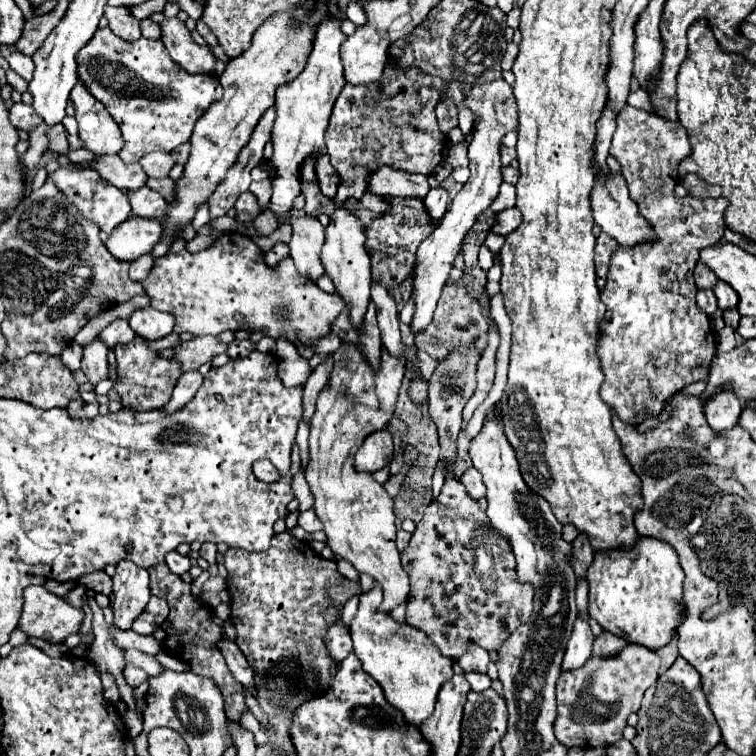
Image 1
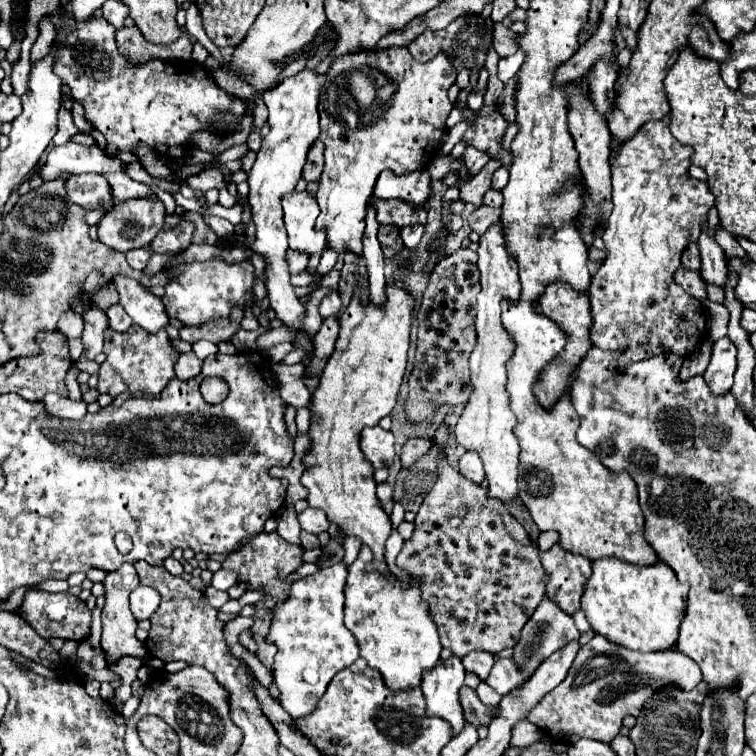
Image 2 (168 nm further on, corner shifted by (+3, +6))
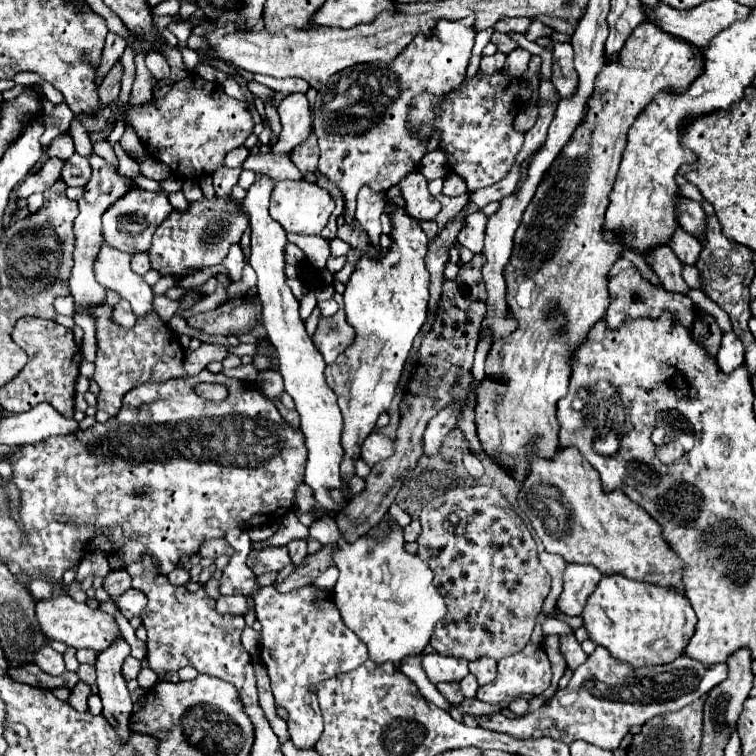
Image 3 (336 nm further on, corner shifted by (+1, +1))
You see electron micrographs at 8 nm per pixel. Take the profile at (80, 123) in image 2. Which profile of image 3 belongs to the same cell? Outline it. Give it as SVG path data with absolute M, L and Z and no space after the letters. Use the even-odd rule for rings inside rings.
M72 121L70 135L72 135L72 139L74 139L76 153L82 155L82 157L90 157L90 153L92 153L92 141L90 141L90 137L88 137L86 127L82 127L78 121Z

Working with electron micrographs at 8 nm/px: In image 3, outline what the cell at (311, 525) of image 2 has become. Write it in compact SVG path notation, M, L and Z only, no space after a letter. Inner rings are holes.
M384 515L382 521L386 521L390 527L388 535L364 535L364 537L356 539L354 543L350 543L340 535L338 525L332 517L322 517L310 525L310 539L316 539L324 545L336 543L332 557L334 557L334 565L340 569L340 577L334 587L332 601L336 603L344 625L350 631L354 631L362 639L362 643L366 643L370 659L374 663L382 665L386 661L392 661L396 667L400 667L400 661L404 657L420 655L424 651L424 647L430 643L430 635L434 631L436 621L446 615L446 603L444 603L442 595L438 593L438 589L434 589L434 585L432 585L434 573L430 571L426 561L422 561L416 555L406 553L404 539L402 539L402 527L398 523L394 523L394 519L390 515Z

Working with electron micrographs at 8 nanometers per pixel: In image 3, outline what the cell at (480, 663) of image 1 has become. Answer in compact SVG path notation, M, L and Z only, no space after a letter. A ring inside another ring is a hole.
M480 657L470 663L470 673L478 679L478 685L486 685L496 677L496 659Z

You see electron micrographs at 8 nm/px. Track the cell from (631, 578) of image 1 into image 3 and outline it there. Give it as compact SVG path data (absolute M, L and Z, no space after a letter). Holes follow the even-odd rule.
M604 575L584 607L584 625L588 637L608 649L608 653L634 667L666 665L684 655L684 649L696 629L696 613L690 601L674 589L652 583L632 581L622 575Z

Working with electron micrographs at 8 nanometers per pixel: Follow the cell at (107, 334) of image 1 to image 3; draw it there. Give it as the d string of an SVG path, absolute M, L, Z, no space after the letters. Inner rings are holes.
M120 301L120 303L114 307L114 321L116 321L118 325L126 327L126 329L134 327L136 317L134 317L134 313L132 313L132 309L130 309L130 303L128 303L128 301Z

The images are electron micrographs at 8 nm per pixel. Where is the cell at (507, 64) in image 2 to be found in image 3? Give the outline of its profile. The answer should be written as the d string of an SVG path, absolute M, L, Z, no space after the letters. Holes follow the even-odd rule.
M518 47L518 49L514 49L508 55L506 65L504 65L504 71L510 73L510 75L514 75L514 77L522 77L524 71L528 69L528 61L530 61L530 53L526 49Z

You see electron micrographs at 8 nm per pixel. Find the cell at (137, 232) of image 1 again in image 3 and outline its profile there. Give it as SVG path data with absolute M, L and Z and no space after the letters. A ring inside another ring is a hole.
M130 189L122 195L110 209L102 215L102 231L104 243L124 251L124 253L140 253L148 251L152 243L152 235L158 225L170 215L174 207L168 203L168 197L162 191L144 191L144 189Z

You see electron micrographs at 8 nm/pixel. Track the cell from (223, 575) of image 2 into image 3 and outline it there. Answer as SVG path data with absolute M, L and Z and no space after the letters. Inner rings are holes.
M232 529L226 537L224 537L232 547L234 547L234 555L232 555L232 559L230 559L230 563L228 563L228 567L222 571L222 579L220 579L220 593L222 595L248 595L248 597L252 597L254 599L254 611L256 611L256 617L258 617L258 621L260 621L260 625L262 625L262 651L260 651L260 657L262 657L262 661L264 661L264 665L268 667L268 675L270 675L270 681L272 681L272 691L274 691L274 699L276 699L276 703L280 703L282 707L286 707L288 709L288 713L290 713L290 717L288 717L288 731L290 731L290 741L294 743L294 747L298 747L298 749L312 749L316 743L318 743L318 739L320 739L320 735L322 735L322 729L324 729L324 725L322 725L322 713L320 713L320 707L318 707L318 697L314 695L314 685L318 685L318 683L322 683L322 681L326 681L326 679L330 679L330 677L336 677L338 673L346 673L346 671L354 671L356 667L360 667L366 659L368 659L368 649L366 649L366 645L342 623L342 619L340 619L340 613L338 613L338 609L336 609L336 605L334 605L334 601L332 599L326 599L326 601L320 601L320 603L316 603L314 601L314 595L316 595L316 591L310 587L310 585L306 585L306 587L300 587L300 589L294 589L294 591L290 591L290 593L278 593L276 589L274 589L274 585L270 585L270 587L258 587L256 585L256 575L252 573L252 569L246 565L246 557L248 557L248 553L250 553L250 539L248 539L248 531L246 529Z

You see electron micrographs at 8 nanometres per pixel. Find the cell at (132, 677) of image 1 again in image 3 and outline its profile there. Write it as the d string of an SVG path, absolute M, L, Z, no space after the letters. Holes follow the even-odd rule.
M126 657L126 661L124 661L122 665L124 665L124 667L122 667L122 669L124 669L122 675L124 675L126 681L128 681L128 679L136 679L138 671L142 669L142 663L140 663L138 659L134 659L134 657Z

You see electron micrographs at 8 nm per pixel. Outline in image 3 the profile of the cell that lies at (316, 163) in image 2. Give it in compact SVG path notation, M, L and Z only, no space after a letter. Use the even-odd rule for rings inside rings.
M314 133L302 143L302 145L296 145L294 153L290 153L290 159L292 163L302 171L302 173L308 173L308 171L316 171L318 167L318 155L320 155L320 149L318 149L318 143L316 143L316 137Z

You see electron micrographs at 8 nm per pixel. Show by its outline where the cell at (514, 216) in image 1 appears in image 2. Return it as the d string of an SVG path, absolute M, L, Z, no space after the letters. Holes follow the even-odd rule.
M480 206L476 208L470 216L468 216L468 222L470 222L470 228L474 232L478 232L480 236L492 226L492 224L498 224L502 220L502 208L492 208L492 206Z

